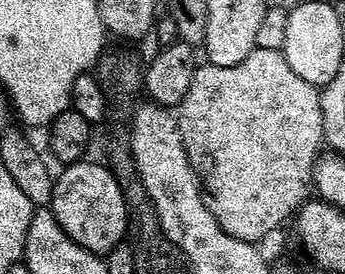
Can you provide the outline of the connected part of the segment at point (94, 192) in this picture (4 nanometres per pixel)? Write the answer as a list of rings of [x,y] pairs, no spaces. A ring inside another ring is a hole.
[[[103,162],[70,163],[61,175],[55,176],[50,210],[58,225],[84,249],[101,257],[107,256],[118,244],[125,242],[128,229],[128,210],[118,189],[118,181]]]

